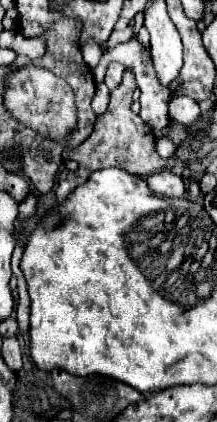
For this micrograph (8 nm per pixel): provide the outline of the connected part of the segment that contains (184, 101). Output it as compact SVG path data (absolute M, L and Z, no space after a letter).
M179 96L169 104L169 116L173 122L183 124L183 126L197 126L201 120L201 108L197 102L193 102L191 98Z

